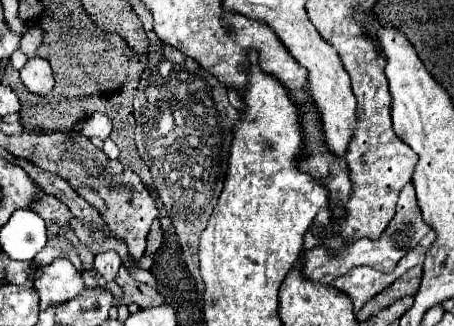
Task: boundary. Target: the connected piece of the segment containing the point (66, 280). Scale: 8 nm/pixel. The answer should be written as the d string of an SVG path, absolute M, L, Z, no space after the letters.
M56 258L48 266L42 266L34 274L34 288L40 296L40 310L56 306L56 302L68 302L72 294L84 290L80 272L66 258Z

